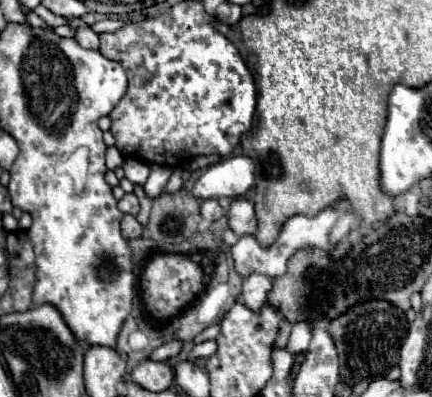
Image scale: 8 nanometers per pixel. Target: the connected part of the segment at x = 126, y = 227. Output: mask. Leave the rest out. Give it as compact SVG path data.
M125 215L123 217L123 221L121 221L121 233L123 233L123 237L127 241L141 237L141 231L143 231L143 227L139 225L139 221L133 215Z

